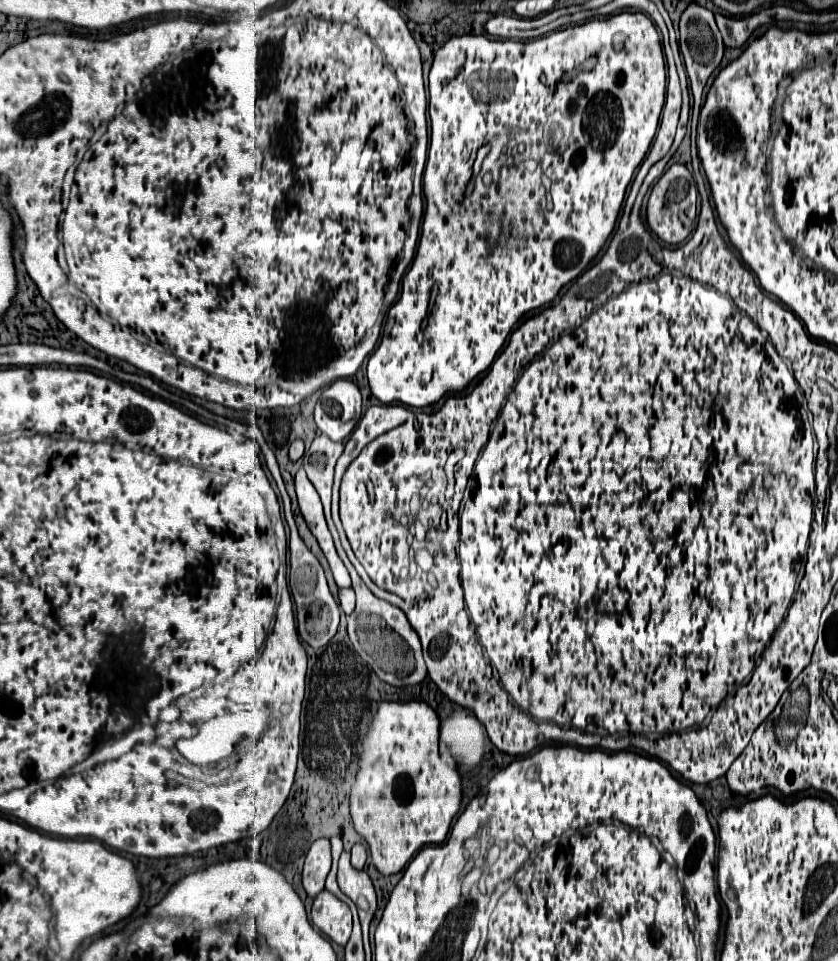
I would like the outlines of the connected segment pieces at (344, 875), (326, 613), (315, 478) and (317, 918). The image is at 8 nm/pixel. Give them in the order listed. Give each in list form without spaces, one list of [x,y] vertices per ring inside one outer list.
[[[346,851],[340,855],[340,861],[338,861],[338,885],[340,885],[340,891],[356,903],[358,917],[362,923],[362,933],[364,933],[364,939],[368,939],[368,925],[376,911],[376,893],[368,873],[356,871],[350,865],[350,853]]]
[[[256,424],[248,427],[247,436],[258,441],[258,445],[260,445],[261,453],[264,459],[266,459],[266,467],[268,467],[268,471],[272,473],[272,477],[274,477],[274,481],[278,487],[282,500],[284,517],[290,528],[288,541],[288,549],[290,549],[290,577],[288,577],[288,585],[290,585],[290,593],[292,593],[292,599],[294,599],[294,605],[296,605],[296,623],[298,623],[296,627],[298,627],[300,639],[302,639],[304,643],[308,643],[310,647],[314,647],[314,649],[324,647],[324,645],[336,635],[338,621],[340,621],[340,606],[336,603],[336,599],[332,597],[330,589],[328,589],[328,583],[326,583],[326,577],[324,577],[324,571],[322,571],[318,559],[310,553],[310,549],[304,545],[304,541],[298,533],[294,520],[294,513],[291,508],[291,500],[286,491],[273,449],[268,445]]]
[[[318,435],[302,457],[302,467],[324,503],[324,513],[330,513],[334,465],[336,465],[336,459],[340,457],[342,449],[344,449],[342,443],[330,441],[326,435]]]
[[[326,889],[314,899],[310,911],[312,923],[334,943],[346,945],[352,932],[352,913],[346,903],[336,899]]]

